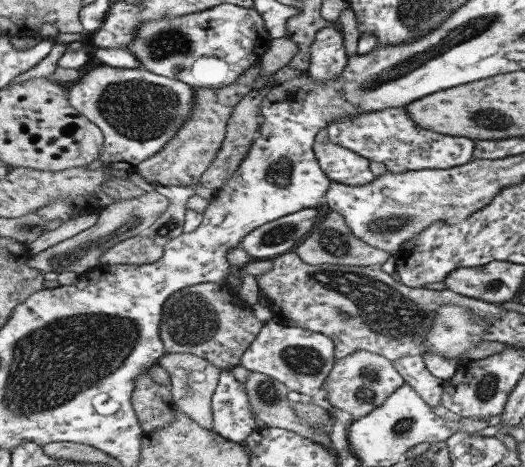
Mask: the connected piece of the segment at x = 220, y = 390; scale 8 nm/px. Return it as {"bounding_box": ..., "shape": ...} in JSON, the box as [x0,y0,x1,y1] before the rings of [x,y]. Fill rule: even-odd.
{"bounding_box":[212,369,259,444],"shape":[[[223,369],[212,396],[212,430],[239,444],[259,428],[246,393],[245,384],[235,380],[231,369]]]}

